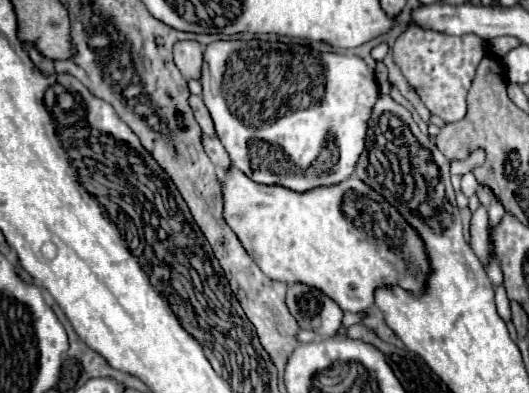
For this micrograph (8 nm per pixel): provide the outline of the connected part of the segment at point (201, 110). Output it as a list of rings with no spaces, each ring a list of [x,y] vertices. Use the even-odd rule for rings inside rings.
[[[190,95],[190,97],[188,97],[188,103],[190,103],[192,111],[194,111],[194,117],[196,117],[196,121],[198,121],[202,133],[214,137],[214,135],[216,135],[216,133],[214,133],[214,123],[212,123],[212,117],[210,117],[206,105],[202,103],[202,99],[200,99],[198,95]]]

